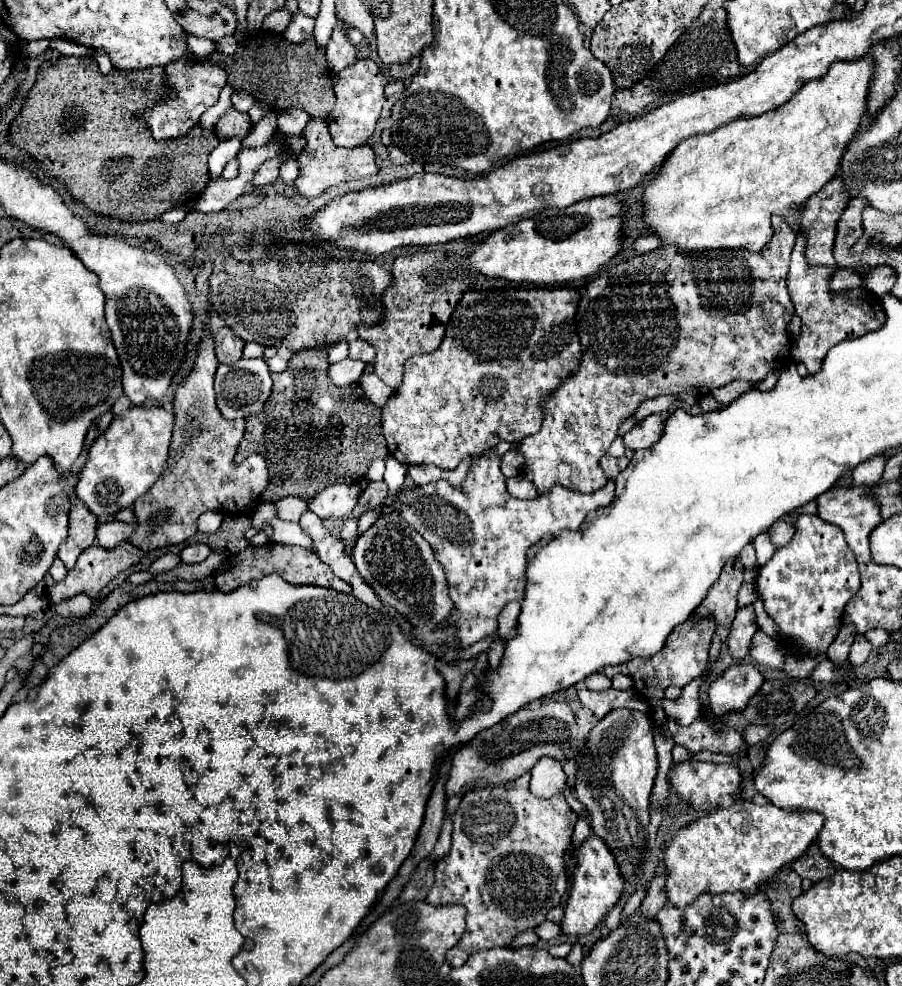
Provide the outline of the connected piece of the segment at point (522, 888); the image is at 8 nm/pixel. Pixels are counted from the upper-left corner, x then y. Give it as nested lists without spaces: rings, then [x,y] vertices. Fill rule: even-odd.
[[[530,773],[496,787],[472,789],[462,797],[456,813],[452,815],[452,849],[448,857],[442,857],[436,863],[436,881],[426,897],[426,901],[432,905],[460,903],[468,909],[466,931],[460,943],[446,953],[446,961],[452,967],[462,967],[468,955],[478,949],[508,947],[518,933],[544,923],[546,913],[560,905],[562,895],[566,893],[564,855],[570,847],[570,837],[578,815],[560,795],[550,799],[540,799],[532,795],[528,789],[528,781]]]

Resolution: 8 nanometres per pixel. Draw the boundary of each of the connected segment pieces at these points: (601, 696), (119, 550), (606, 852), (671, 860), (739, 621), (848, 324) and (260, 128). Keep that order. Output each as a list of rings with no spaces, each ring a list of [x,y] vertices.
[[[582,687],[578,691],[578,699],[580,699],[580,705],[588,707],[596,719],[602,719],[606,713],[610,713],[616,707],[630,707],[630,709],[648,713],[648,705],[644,703],[644,697],[640,697],[640,693],[636,693],[634,689],[628,689],[628,691],[606,689],[598,693]]]
[[[128,541],[116,545],[114,549],[104,549],[104,547],[100,547],[100,545],[88,547],[88,549],[78,557],[76,565],[72,567],[72,571],[68,571],[66,579],[60,581],[60,583],[54,583],[54,585],[50,587],[50,599],[52,599],[52,603],[60,603],[60,601],[64,601],[64,599],[70,599],[70,597],[78,595],[78,593],[86,593],[90,599],[96,599],[98,593],[102,591],[102,587],[104,587],[110,579],[114,579],[118,573],[126,571],[130,565],[138,563],[138,561],[142,559],[142,555],[144,555],[144,553],[142,553],[140,549],[136,549],[132,543],[128,543]]]
[[[592,835],[576,849],[576,871],[574,871],[574,885],[566,903],[566,917],[562,921],[562,933],[564,935],[586,935],[596,929],[596,925],[602,921],[602,917],[618,903],[618,897],[624,891],[626,877],[620,873],[620,867],[616,865],[616,859],[612,857],[612,851],[600,837]]]
[[[734,801],[730,807],[714,809],[706,819],[692,823],[682,829],[672,845],[666,849],[666,891],[672,905],[678,909],[688,907],[702,893],[744,893],[746,897],[754,895],[760,885],[776,879],[776,873],[794,863],[816,839],[824,825],[824,817],[820,813],[788,813],[772,803],[756,805],[752,801]]]
[[[746,605],[738,609],[736,619],[732,621],[730,635],[728,635],[728,647],[736,659],[744,659],[750,653],[752,637],[756,631],[758,631],[758,625],[756,625],[754,607]]]
[[[802,229],[796,233],[796,245],[790,257],[790,273],[788,273],[788,291],[796,307],[796,315],[802,317],[802,331],[792,349],[792,357],[796,363],[804,363],[810,375],[818,373],[828,349],[838,345],[840,341],[862,337],[864,333],[876,331],[884,325],[886,315],[880,305],[880,297],[868,293],[866,287],[856,287],[848,291],[832,291],[830,279],[834,269],[830,267],[810,267],[806,261],[806,237]]]
[[[266,117],[266,119],[262,119],[262,121],[252,129],[252,133],[248,133],[248,137],[242,141],[242,149],[244,149],[244,147],[260,147],[260,145],[268,143],[274,127],[276,127],[276,117]]]

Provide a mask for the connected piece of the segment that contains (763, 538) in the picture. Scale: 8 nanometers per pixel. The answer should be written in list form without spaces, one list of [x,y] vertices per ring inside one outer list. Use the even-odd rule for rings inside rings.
[[[766,531],[760,533],[760,535],[756,537],[756,541],[754,541],[754,549],[756,549],[756,561],[758,561],[758,565],[768,563],[770,557],[774,555],[774,551],[776,551],[776,547],[772,545],[770,535],[768,535]]]

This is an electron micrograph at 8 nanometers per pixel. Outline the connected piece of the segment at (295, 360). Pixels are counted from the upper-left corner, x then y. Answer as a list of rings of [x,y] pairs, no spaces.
[[[328,347],[302,349],[292,355],[288,369],[282,373],[272,373],[272,397],[264,403],[262,413],[256,413],[246,419],[246,435],[240,441],[236,463],[244,461],[252,453],[262,453],[270,465],[270,485],[262,493],[262,501],[278,501],[282,497],[294,495],[304,501],[312,499],[320,489],[334,483],[362,481],[372,459],[384,459],[388,449],[384,445],[380,409],[368,401],[360,385],[336,387],[328,377]]]

